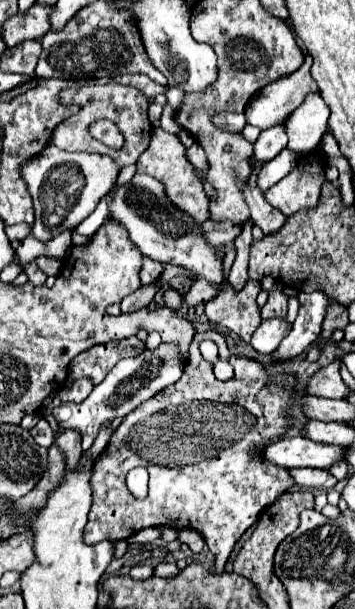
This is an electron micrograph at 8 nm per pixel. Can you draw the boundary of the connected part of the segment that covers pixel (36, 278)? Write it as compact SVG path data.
M36 262L25 265L24 271L27 274L29 281L34 285L42 285L47 279L47 275L39 269Z

